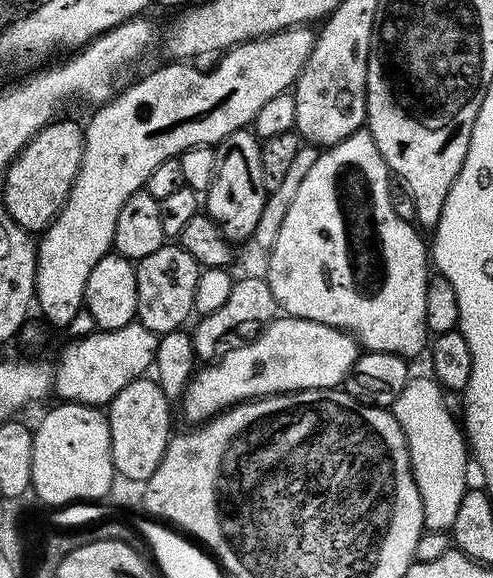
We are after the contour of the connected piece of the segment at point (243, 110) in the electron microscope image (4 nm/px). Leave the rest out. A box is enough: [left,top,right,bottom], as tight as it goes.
[35,27,315,324]

